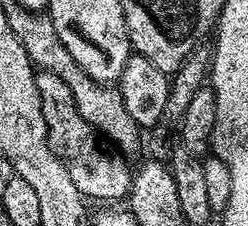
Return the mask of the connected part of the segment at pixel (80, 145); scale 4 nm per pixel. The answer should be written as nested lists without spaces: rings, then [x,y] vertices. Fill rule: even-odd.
[[[43,70],[36,74],[36,89],[40,89],[40,105],[44,109],[48,145],[52,153],[60,157],[64,169],[68,169],[68,177],[72,177],[76,189],[80,189],[80,193],[90,201],[125,200],[130,194],[131,168],[126,168],[126,163],[122,160],[125,158],[121,154],[102,148],[104,143],[98,132],[80,115],[80,109],[76,109],[76,97],[72,97],[72,89],[68,89],[68,85],[60,81],[60,77],[56,77],[54,71]]]

